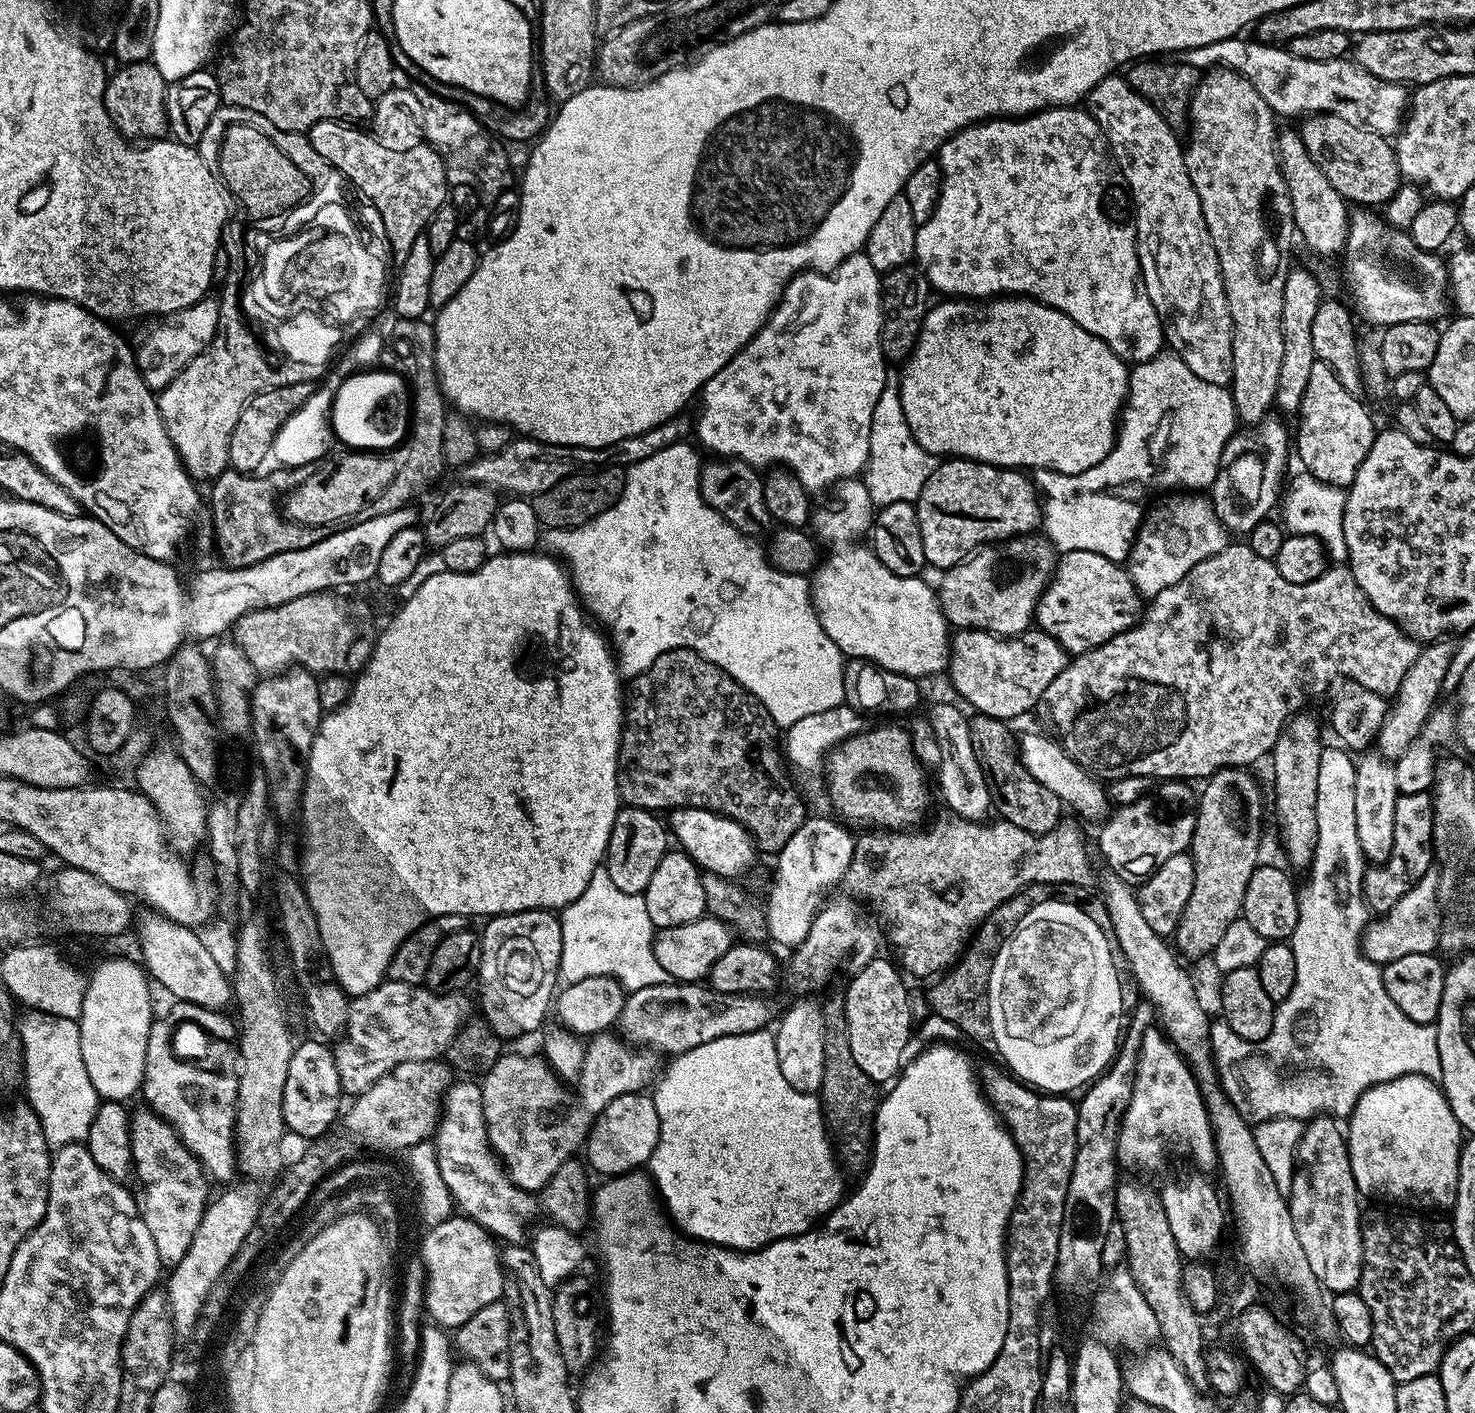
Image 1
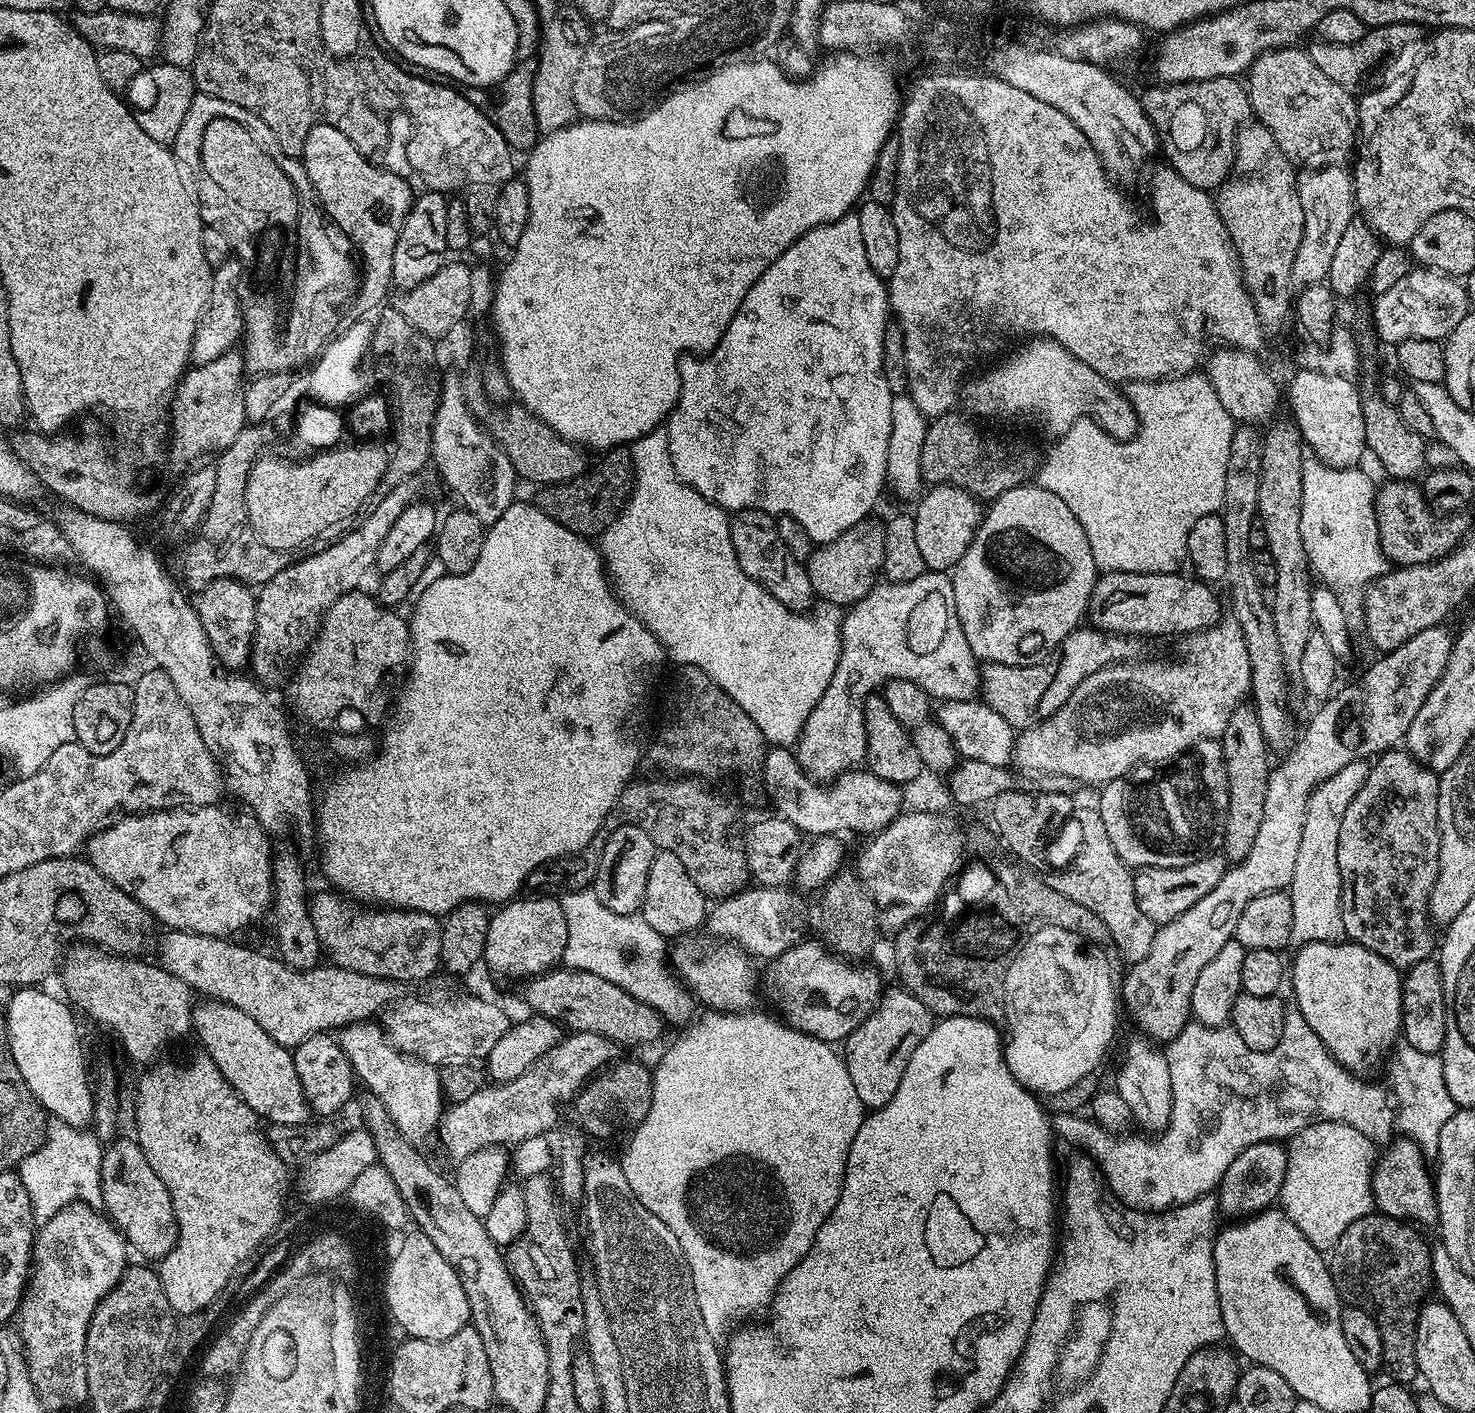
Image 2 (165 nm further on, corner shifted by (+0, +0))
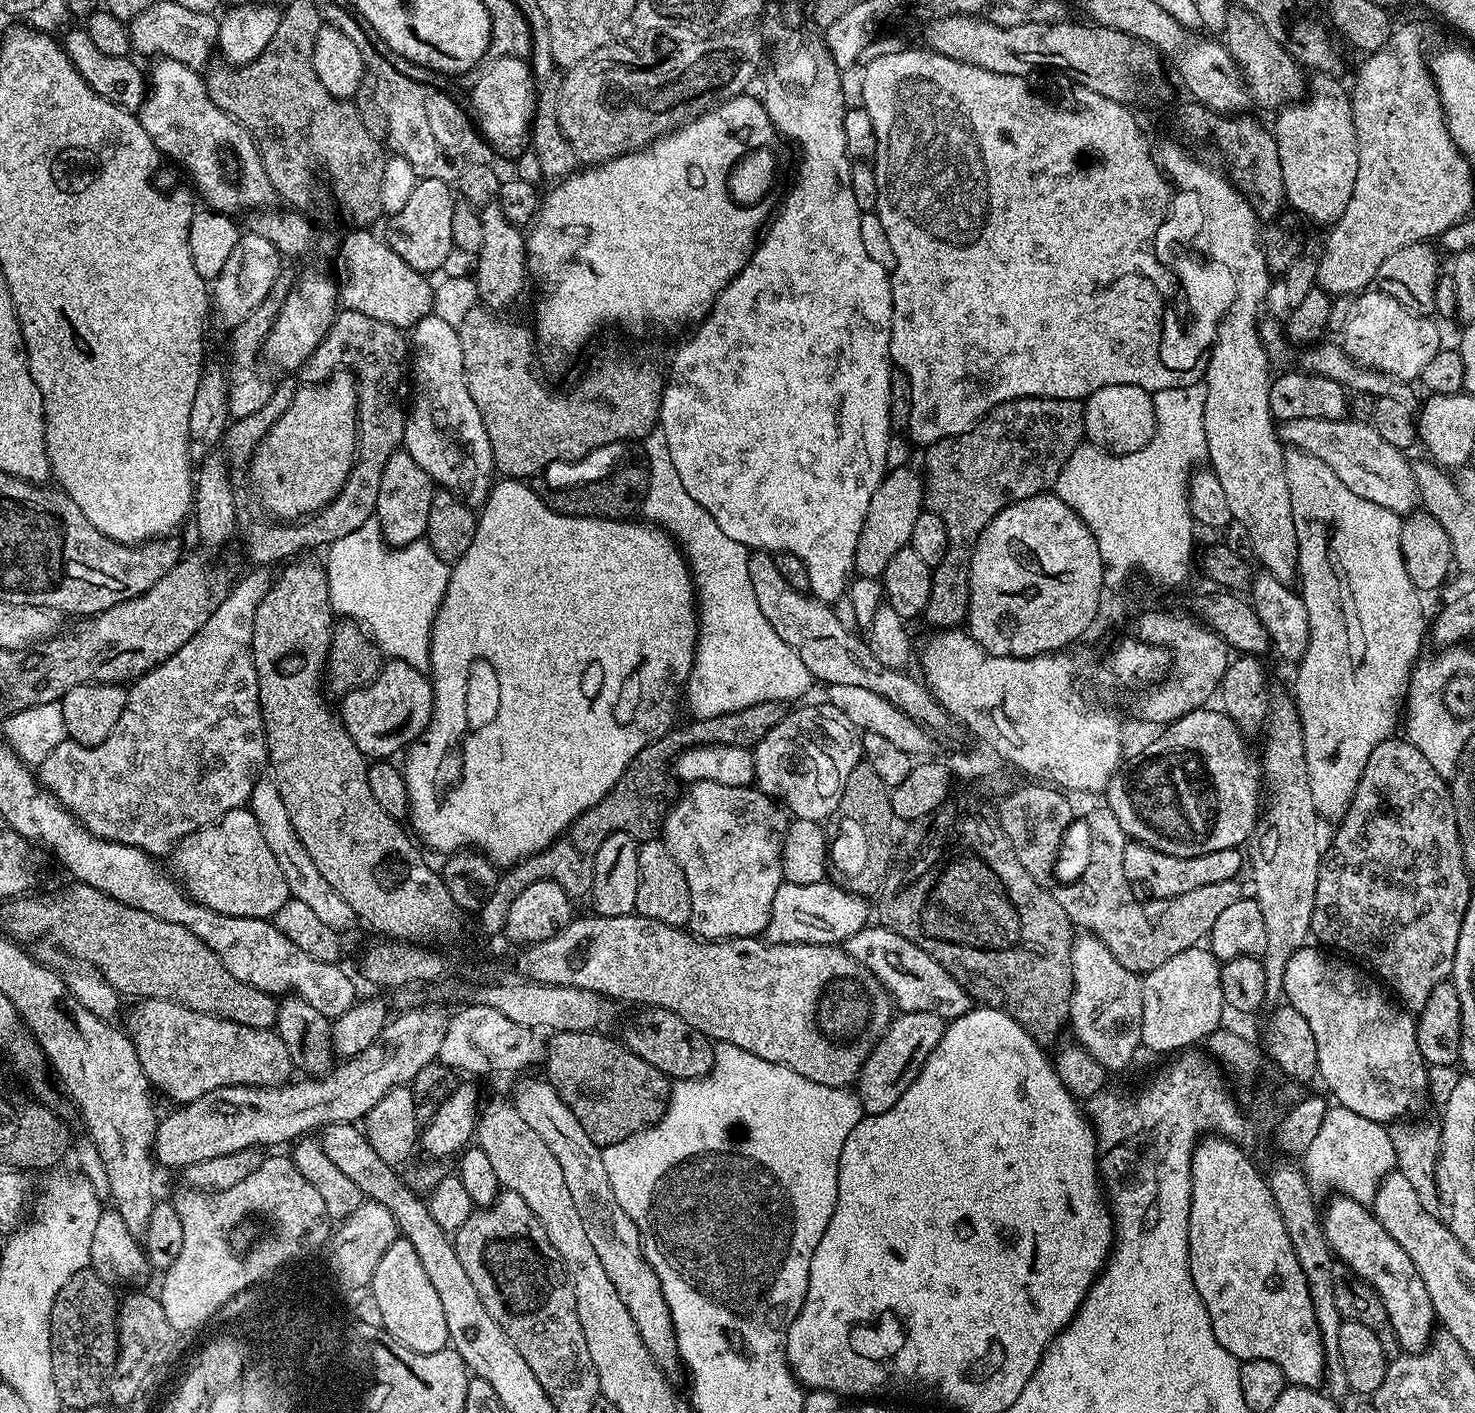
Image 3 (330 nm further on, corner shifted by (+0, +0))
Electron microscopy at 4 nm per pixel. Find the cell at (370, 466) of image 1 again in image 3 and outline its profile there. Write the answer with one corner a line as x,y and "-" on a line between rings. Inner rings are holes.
333,369
328,384
308,389
303,385
291,395
296,399
292,410
283,409
274,426
260,441
248,464
252,482
263,508
275,519
288,522
319,513
340,492
355,464
357,440
357,386
356,378
348,369

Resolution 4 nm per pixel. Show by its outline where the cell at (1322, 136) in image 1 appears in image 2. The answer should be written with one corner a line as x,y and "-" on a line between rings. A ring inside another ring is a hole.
1289,46
1261,53
1246,73
1248,103
1252,105
1252,116
1274,134
1274,142
1288,160
1304,168
1336,166
1347,158
1352,143
1357,143
1358,100
1334,78
1322,74
1311,55
1302,49

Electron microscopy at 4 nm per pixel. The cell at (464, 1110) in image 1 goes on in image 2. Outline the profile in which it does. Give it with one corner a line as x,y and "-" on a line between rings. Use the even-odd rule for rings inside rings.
376,1022
345,1024
340,1049
352,1064
359,1083
361,1080
367,1091
373,1092
382,1100
387,1113
403,1135
417,1138
416,1136
428,1136
431,1132
433,1135
437,1131
446,1112
446,1097
444,1087
440,1085
440,1072
433,1065
393,1048
383,1027

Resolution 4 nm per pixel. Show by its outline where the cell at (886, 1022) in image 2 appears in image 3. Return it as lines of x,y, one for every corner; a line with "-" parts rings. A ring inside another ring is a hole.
900,1012
893,1019
866,1058
858,1077
858,1095
867,1115
886,1114
886,1110
890,1110
894,1102
902,1098
902,1094
922,1070
926,1058
930,1058
938,1046
945,1027
945,1020
932,1012

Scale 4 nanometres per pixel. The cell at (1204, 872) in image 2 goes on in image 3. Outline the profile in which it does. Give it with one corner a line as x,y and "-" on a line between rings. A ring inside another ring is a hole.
1130,842
1126,846
1126,854
1122,854
1122,866
1126,869
1126,882
1130,882
1137,898
1141,902
1155,902
1175,900
1177,896
1190,894
1190,890
1198,890
1198,886
1237,879
1243,868
1245,871
1246,856
1240,848
1227,848
1214,850
1210,854
1198,854
1194,858
1178,858
1145,844

